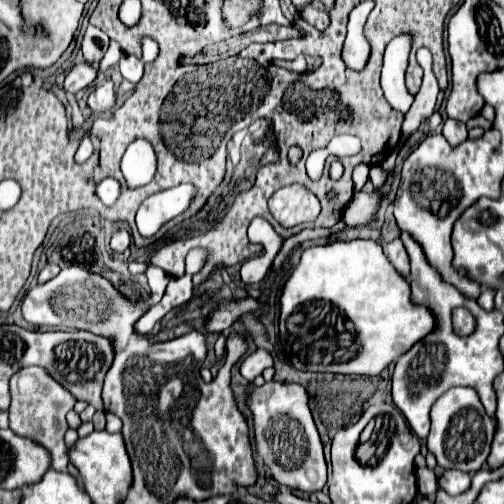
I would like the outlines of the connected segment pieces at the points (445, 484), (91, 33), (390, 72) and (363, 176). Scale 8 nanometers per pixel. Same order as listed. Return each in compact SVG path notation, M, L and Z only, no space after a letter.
M444 470L442 476L438 478L438 488L442 488L444 492L448 492L450 496L456 496L456 494L466 492L468 486L470 486L470 476L466 472Z
M88 26L84 32L84 38L82 38L82 52L84 52L86 62L98 64L106 52L106 48L108 48L108 36L100 28Z
M398 36L394 38L384 54L384 68L382 68L382 90L388 104L400 112L408 112L414 102L414 96L404 86L404 72L408 66L408 52L410 52L412 38Z
M360 164L360 166L356 166L354 168L354 190L360 190L364 184L366 184L366 180L368 180L368 166L366 164Z

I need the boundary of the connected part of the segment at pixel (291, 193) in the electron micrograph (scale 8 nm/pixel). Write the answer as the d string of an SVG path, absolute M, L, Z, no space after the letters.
M290 184L272 194L268 208L276 222L284 228L298 226L304 222L314 222L320 214L318 198L304 184Z

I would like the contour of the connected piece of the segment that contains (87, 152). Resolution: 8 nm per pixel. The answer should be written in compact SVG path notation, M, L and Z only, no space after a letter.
M85 135L75 153L74 160L77 163L83 163L89 159L89 157L92 155L93 151L94 151L94 149L93 149L92 142L91 142L89 136Z

